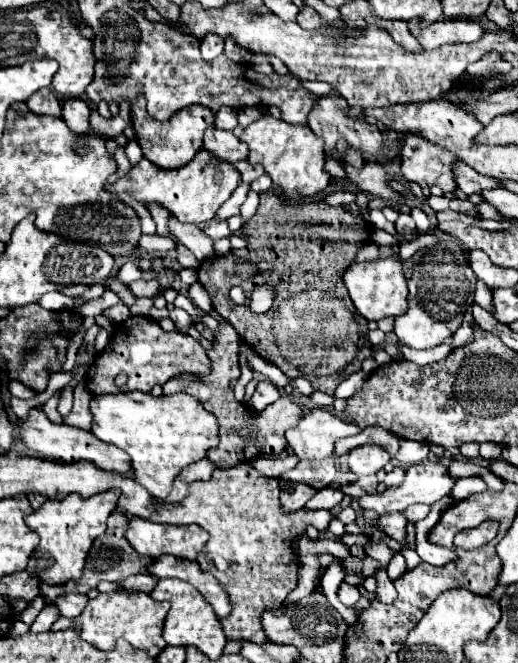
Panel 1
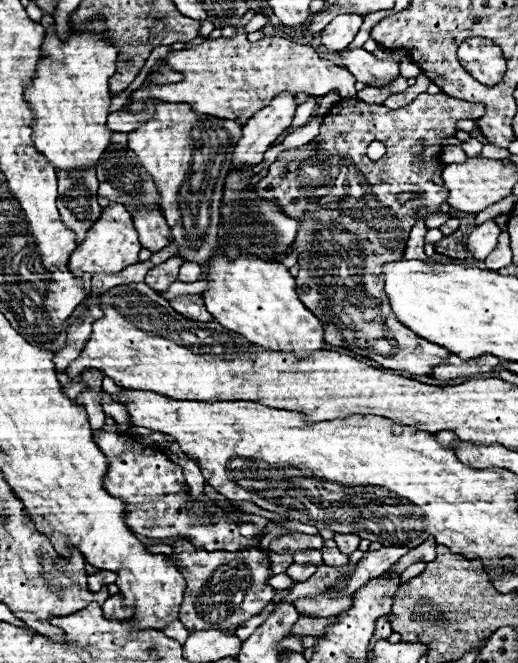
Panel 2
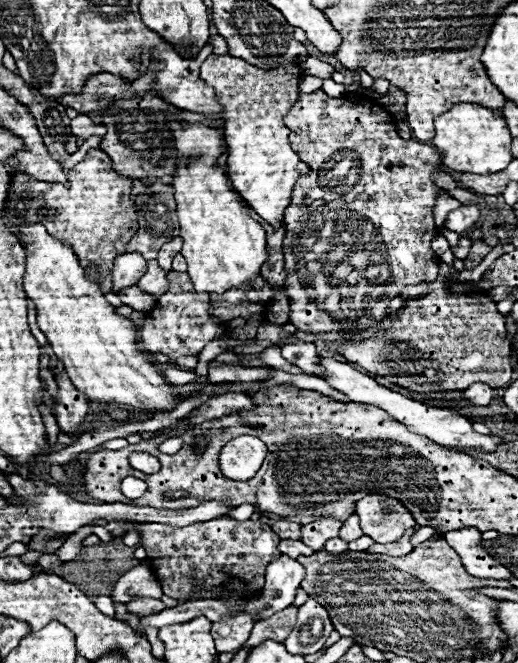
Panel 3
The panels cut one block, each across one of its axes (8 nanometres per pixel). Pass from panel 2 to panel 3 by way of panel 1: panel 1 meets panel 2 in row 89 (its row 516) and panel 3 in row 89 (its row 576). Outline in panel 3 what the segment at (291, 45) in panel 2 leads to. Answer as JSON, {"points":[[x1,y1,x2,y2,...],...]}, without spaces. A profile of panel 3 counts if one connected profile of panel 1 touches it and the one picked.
{"points":[[210,54,200,68,200,78,216,90,224,106,230,180,250,208,274,228,284,222,284,210,290,206,296,180,300,174,308,172,308,166,292,150,288,140,290,130,282,122,284,114,298,98,300,76,300,66,262,70,228,54]]}

